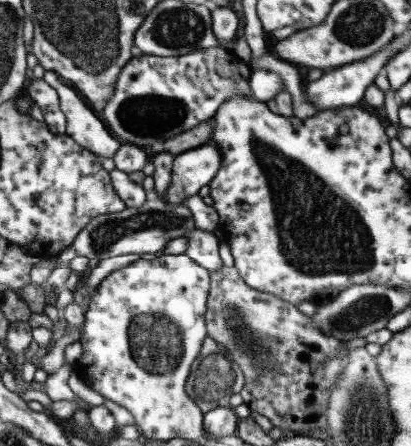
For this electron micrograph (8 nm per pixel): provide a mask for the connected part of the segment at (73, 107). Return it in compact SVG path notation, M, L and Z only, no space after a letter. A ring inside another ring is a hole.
M45 71L42 78L47 82L47 85L57 90L60 109L67 120L66 135L100 159L113 158L120 149L121 142L111 133L100 114L92 109L73 87L62 81L54 71Z

